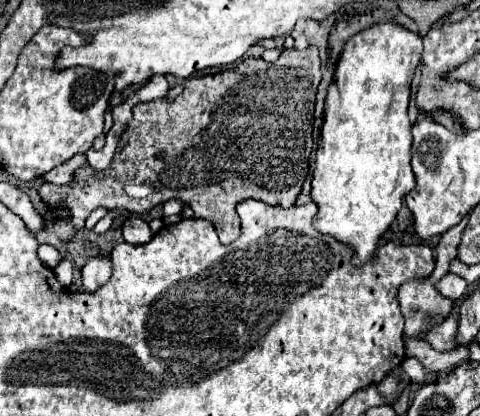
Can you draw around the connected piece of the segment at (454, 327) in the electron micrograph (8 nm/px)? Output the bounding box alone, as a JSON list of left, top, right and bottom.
[421,306,459,352]

